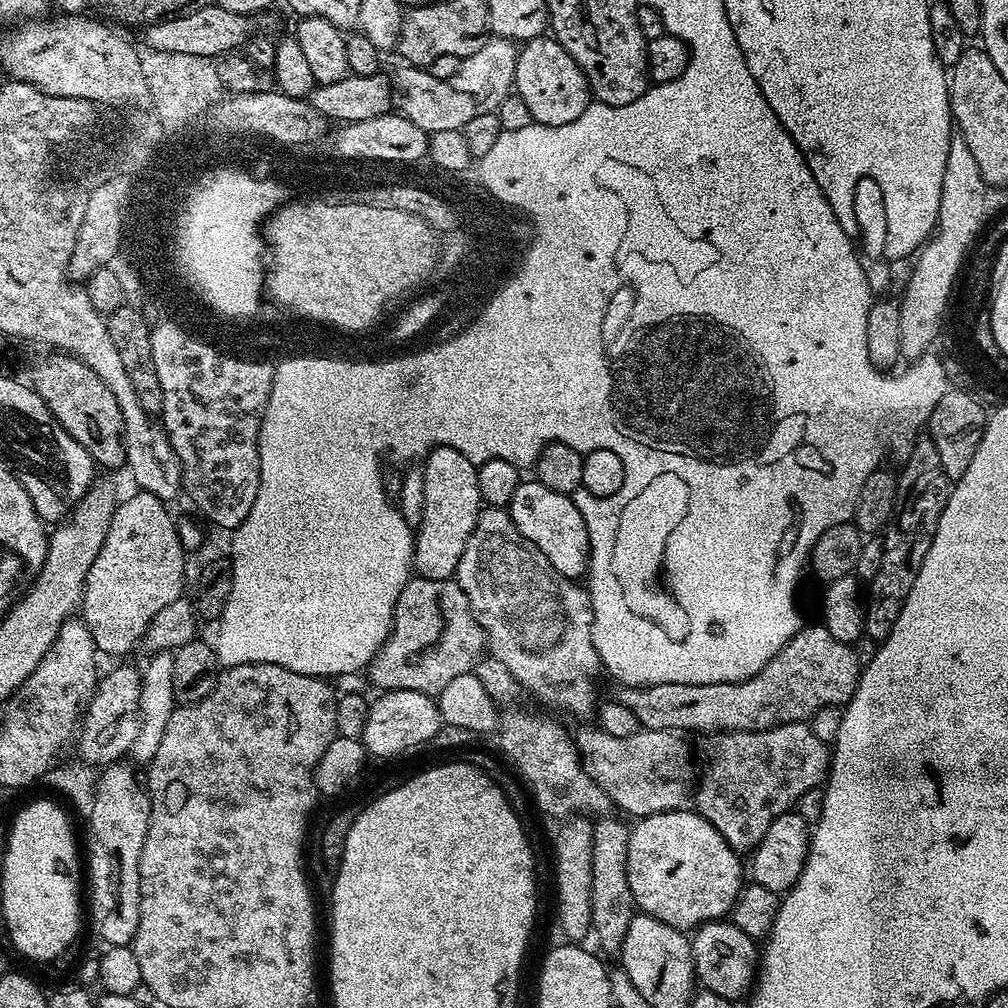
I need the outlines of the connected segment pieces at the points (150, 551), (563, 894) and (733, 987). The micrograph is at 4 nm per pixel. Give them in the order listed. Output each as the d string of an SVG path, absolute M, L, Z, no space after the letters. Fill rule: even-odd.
M133 491L133 496L128 496L117 503L112 521L110 522L110 530L106 534L106 542L102 542L102 550L98 550L98 558L94 558L94 566L90 566L90 570L86 574L86 582L84 583L84 594L82 597L82 619L86 627L90 630L90 638L94 638L97 653L108 656L120 656L116 658L124 658L128 651L135 644L139 645L143 639L144 632L150 626L150 622L154 618L154 614L158 614L158 610L162 610L166 606L170 606L170 602L174 602L180 596L185 595L184 589L184 556L186 550L182 546L182 542L178 538L178 530L176 529L177 521L172 520L172 516L168 513L169 505L165 501L160 500L154 494L149 492Z
M587 815L569 816L556 832L556 841L552 848L556 851L556 916L560 919L560 928L564 931L563 939L568 942L583 941L583 936L592 932L591 924L591 870L593 869L593 821Z
M727 919L712 920L695 929L690 936L692 961L703 991L713 992L733 1002L751 993L758 975L758 944Z

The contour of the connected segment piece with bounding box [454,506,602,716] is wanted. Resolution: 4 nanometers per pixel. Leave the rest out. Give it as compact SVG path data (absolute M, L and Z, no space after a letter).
M481 507L476 528L470 534L470 542L466 542L466 550L462 550L454 579L466 594L468 605L480 624L487 651L514 674L521 689L529 688L542 703L552 708L565 708L576 716L588 716L591 712L593 715L598 704L596 671L599 673L602 665L592 641L592 597L583 583L558 574L558 570L550 566L550 558L514 526L507 508Z

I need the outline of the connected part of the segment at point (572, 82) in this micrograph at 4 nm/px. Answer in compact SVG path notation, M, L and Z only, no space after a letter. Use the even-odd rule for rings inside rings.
M548 34L523 41L522 47L517 51L514 92L522 98L522 102L526 102L533 121L546 126L566 126L566 122L574 122L574 118L578 118L578 114L582 114L582 110L586 110L590 103L590 89L583 70L578 66L578 62L574 62L571 54Z

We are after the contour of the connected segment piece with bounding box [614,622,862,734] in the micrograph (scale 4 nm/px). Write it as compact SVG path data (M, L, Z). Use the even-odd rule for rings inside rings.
M823 623L801 627L799 632L782 646L782 650L758 674L737 684L650 684L646 688L617 687L614 698L628 707L638 718L641 729L662 730L677 734L688 732L761 732L783 724L808 722L822 707L843 706L852 699L860 681L862 660L856 657L857 649L851 644L838 642Z

